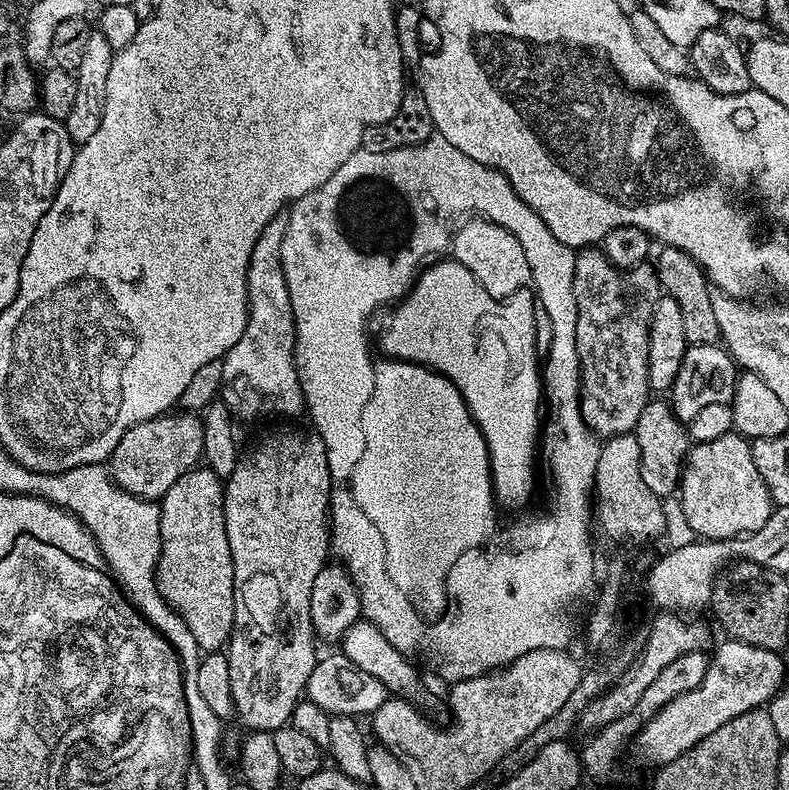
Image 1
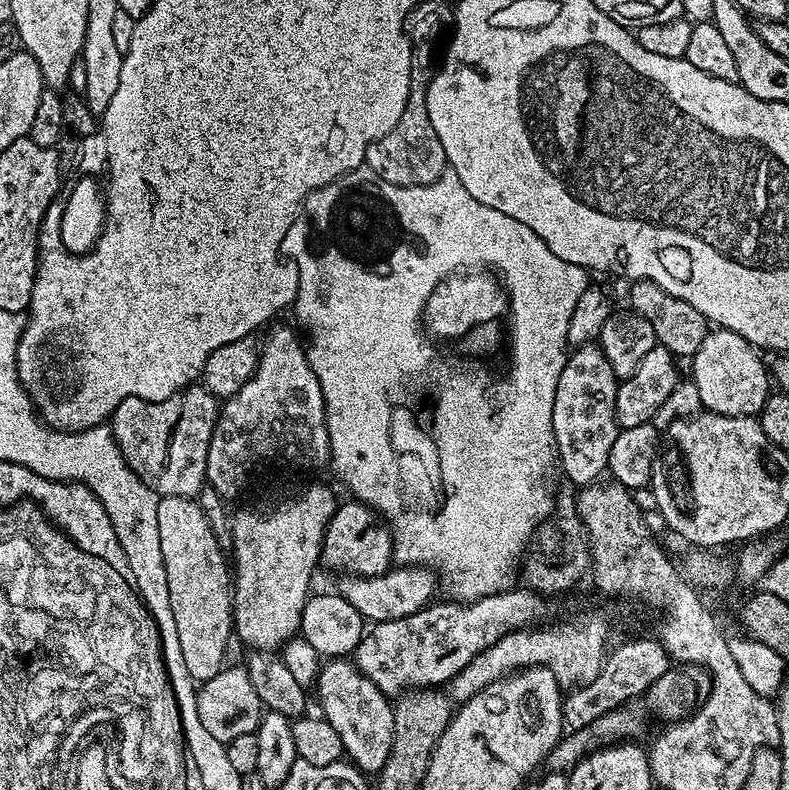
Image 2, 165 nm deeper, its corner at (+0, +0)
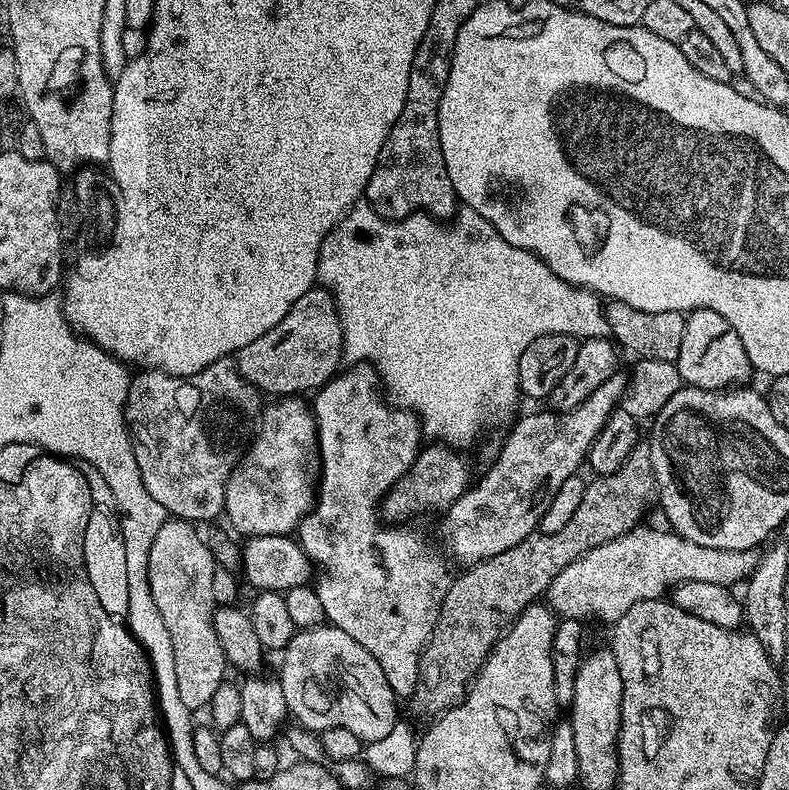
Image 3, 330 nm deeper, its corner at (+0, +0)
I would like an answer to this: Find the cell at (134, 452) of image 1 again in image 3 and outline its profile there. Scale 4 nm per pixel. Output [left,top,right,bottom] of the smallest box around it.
[124,358,261,522]

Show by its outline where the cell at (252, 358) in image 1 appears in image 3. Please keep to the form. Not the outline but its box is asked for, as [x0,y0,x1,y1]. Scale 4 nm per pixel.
[223,398,319,537]

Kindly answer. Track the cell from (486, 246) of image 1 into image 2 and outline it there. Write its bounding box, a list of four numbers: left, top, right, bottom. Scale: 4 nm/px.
[422,270,510,340]

